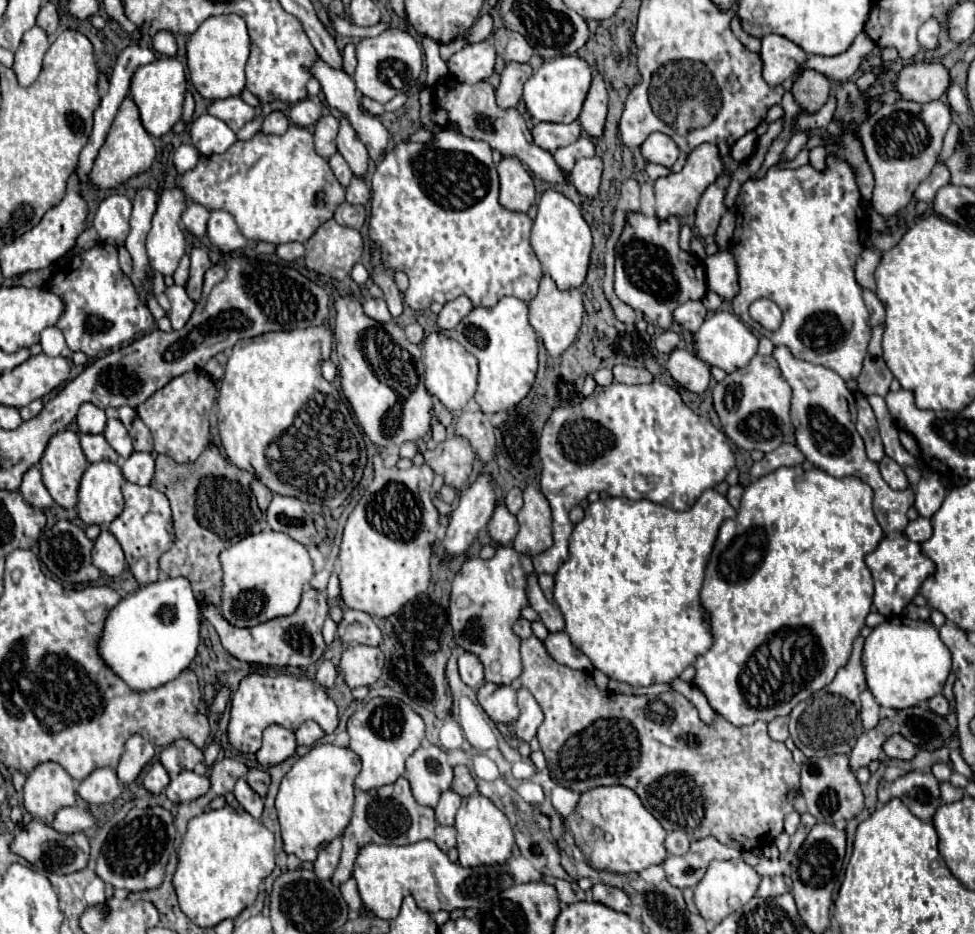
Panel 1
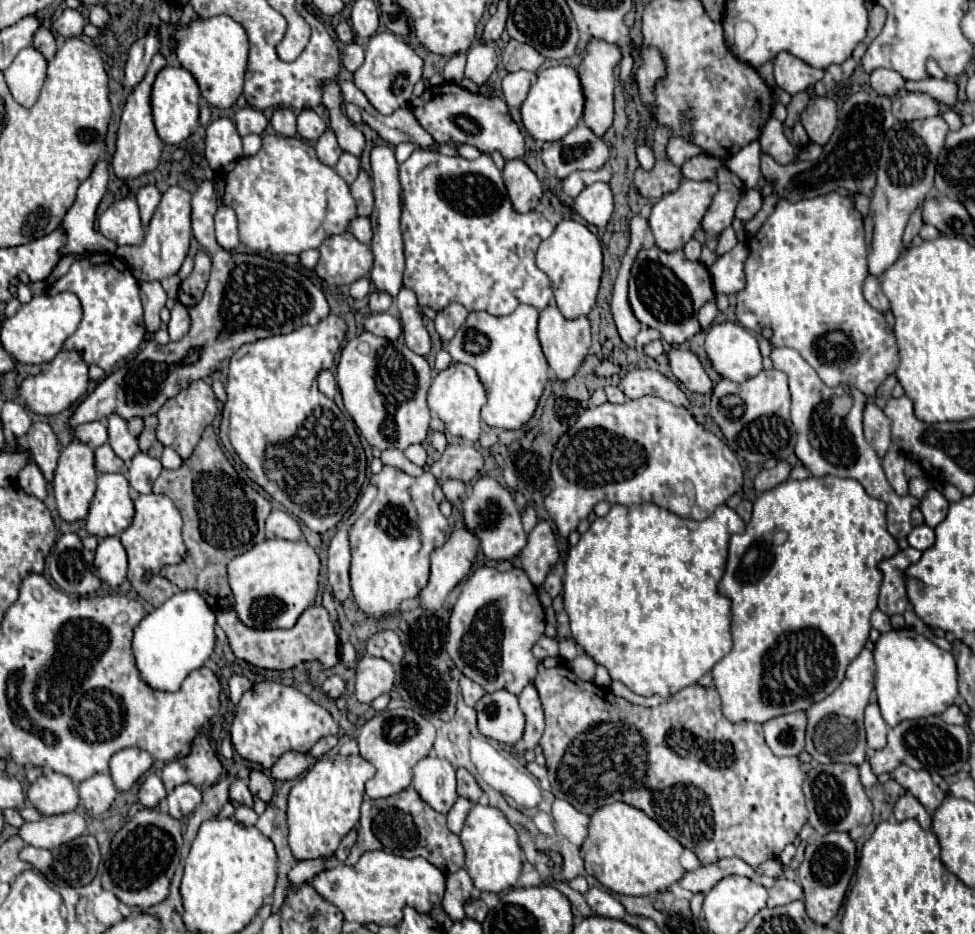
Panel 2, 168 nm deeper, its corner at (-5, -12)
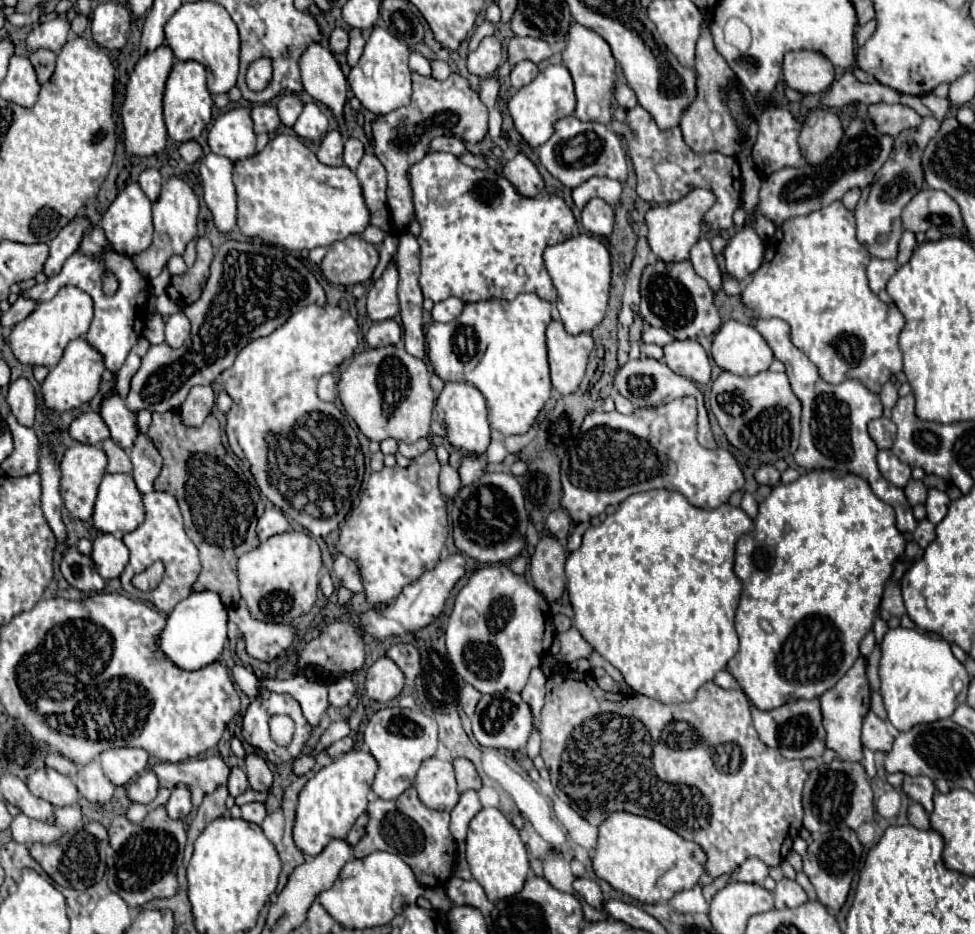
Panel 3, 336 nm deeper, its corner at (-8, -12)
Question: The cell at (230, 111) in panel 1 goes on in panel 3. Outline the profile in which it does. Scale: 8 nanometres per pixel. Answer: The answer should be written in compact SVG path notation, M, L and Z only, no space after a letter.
M255 105L251 109L251 119L253 119L255 133L265 133L265 131L271 133L281 125L277 109L271 105Z

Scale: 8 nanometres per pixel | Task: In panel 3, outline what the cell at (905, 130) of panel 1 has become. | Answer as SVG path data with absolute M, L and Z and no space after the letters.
M923 117L923 123L919 127L901 131L895 137L895 145L893 145L893 151L887 163L875 175L875 181L869 191L869 199L857 215L857 239L877 259L891 259L891 261L897 259L899 239L903 233L901 211L925 187L925 173L923 173L921 157L929 141L937 135L939 127L941 127L941 121L937 121L935 117Z

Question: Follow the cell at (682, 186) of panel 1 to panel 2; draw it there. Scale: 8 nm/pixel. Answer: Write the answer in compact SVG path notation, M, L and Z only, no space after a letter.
M684 179L682 185L678 187L678 191L664 195L660 201L654 203L652 207L652 215L648 217L656 247L660 247L662 251L678 251L682 249L694 235L694 231L700 227L700 221L712 201L712 197L716 195L718 187L714 181L692 181L692 179Z

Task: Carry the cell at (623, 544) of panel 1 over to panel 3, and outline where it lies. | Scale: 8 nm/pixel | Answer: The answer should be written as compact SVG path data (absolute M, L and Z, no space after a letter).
M653 489L645 493L635 493L627 497L613 515L607 515L607 519L599 527L589 527L583 535L583 543L577 551L573 551L567 557L565 573L567 573L567 593L573 607L573 627L581 633L581 637L613 667L621 671L627 685L647 697L653 697L661 703L683 703L691 701L695 697L695 691L705 685L707 681L713 681L717 671L723 671L727 667L727 661L739 651L739 639L733 627L733 617L739 605L741 595L741 581L733 573L733 555L735 555L735 543L741 535L747 531L753 531L753 521L747 517L747 513L739 507L733 507L729 503L717 507L717 509L697 509L687 503L687 499L679 493L667 491L667 489Z

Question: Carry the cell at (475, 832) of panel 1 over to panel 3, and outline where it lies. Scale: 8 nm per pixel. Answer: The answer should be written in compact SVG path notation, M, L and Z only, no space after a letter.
M481 809L471 819L467 833L467 863L473 879L485 889L489 901L493 903L519 893L529 873L525 843L513 823L499 809Z

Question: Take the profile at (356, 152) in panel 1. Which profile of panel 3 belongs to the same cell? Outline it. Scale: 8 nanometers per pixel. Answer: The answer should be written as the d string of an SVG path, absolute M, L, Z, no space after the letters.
M311 43L299 63L305 91L327 105L339 127L345 129L343 107L347 103L347 79L333 53L319 43Z

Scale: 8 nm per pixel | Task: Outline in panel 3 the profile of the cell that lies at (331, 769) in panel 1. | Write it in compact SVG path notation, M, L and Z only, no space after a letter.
M365 749L349 751L341 759L335 759L331 765L325 765L299 793L297 817L293 827L295 845L303 855L319 855L329 841L345 839L353 823L367 809L367 795L377 773L377 761Z

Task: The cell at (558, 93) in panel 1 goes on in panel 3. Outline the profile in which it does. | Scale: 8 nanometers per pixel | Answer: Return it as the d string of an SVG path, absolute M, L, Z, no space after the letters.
M549 65L545 71L541 71L529 85L519 89L507 103L507 109L513 117L515 129L523 135L523 139L531 147L543 145L553 133L555 123L559 119L571 117L575 113L575 89L571 73L565 65Z

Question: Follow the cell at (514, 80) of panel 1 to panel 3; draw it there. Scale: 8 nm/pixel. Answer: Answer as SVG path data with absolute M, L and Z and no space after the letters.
M521 61L521 63L517 63L517 65L513 67L513 71L511 71L511 87L513 87L513 89L521 89L521 87L525 87L527 83L531 83L531 81L535 79L535 75L537 75L535 63L531 63L531 61Z

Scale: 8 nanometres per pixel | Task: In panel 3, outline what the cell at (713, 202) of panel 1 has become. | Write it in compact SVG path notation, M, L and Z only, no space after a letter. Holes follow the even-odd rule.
M641 105L627 111L627 123L629 127L613 119L611 127L615 129L615 133L623 135L629 143L629 153L637 171L637 195L643 201L649 201L649 203L677 201L691 187L705 187L717 195L715 205L705 215L705 223L715 231L733 227L733 213L739 207L739 197L741 197L741 171L735 157L727 157L721 153L695 155L685 145L679 127L661 131L653 121L653 117ZM629 129L635 129L637 135L631 135Z

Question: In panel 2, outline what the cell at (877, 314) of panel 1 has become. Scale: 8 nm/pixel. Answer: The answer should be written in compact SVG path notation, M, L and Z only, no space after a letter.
M868 275L868 277L866 277L866 281L864 281L864 297L866 297L866 301L868 301L874 309L878 309L878 311L882 311L882 313L890 309L890 303L888 303L886 295L884 295L882 289L880 289L880 277L876 277L876 275Z

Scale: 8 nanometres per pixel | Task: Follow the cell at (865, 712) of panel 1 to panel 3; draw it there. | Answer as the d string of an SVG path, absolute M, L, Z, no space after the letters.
M869 711L863 719L863 745L871 751L891 751L893 737L887 729L887 721L877 717L873 711Z

